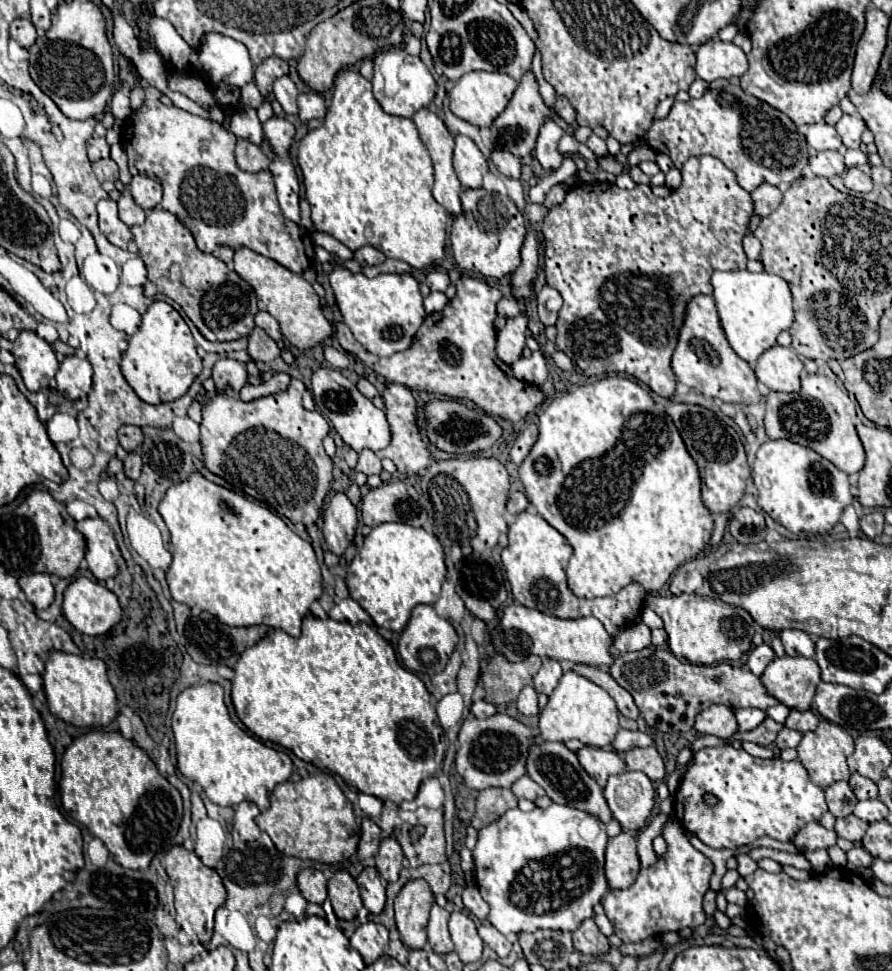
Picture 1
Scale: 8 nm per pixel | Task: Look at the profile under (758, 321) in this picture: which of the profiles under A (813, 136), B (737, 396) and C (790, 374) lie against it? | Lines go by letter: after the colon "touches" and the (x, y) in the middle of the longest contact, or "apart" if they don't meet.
A: apart
B: touches (726, 336)
C: touches (763, 352)

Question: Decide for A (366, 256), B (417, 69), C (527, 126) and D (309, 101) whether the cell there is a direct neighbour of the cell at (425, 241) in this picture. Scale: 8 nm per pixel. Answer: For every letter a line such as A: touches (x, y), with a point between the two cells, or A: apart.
A: touches (372, 246)
B: touches (381, 105)
C: apart
D: touches (326, 111)

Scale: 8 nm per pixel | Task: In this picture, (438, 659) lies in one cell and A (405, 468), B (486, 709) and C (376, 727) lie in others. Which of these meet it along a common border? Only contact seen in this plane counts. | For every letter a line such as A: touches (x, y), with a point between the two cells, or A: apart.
A: apart
B: apart
C: touches (402, 663)

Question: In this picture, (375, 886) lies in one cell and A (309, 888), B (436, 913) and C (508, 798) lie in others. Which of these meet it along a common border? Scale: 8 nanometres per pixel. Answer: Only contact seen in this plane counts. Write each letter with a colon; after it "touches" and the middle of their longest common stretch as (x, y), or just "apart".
A: apart
B: apart
C: apart

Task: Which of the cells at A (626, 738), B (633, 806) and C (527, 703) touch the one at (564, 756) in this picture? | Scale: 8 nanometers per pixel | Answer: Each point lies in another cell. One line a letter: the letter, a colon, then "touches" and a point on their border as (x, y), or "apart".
A: apart
B: touches (607, 803)
C: apart

